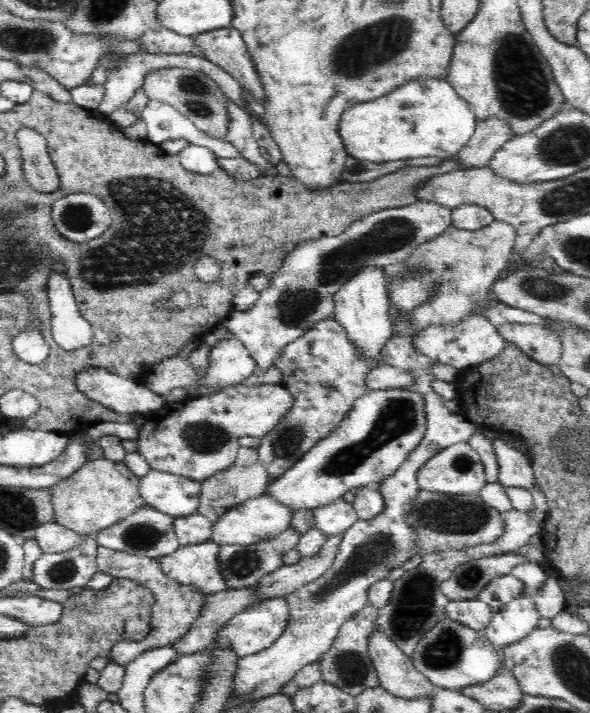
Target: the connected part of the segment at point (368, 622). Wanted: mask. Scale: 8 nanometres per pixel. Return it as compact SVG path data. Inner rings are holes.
M369 603L367 609L360 611L355 618L342 626L332 648L319 660L322 681L340 688L353 697L358 697L366 689L381 687L380 678L368 651L368 636L377 625L378 617L378 610Z

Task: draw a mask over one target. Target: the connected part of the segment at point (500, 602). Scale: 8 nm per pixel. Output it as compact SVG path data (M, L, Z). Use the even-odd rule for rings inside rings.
M509 573L508 576L492 580L491 584L488 584L476 598L488 604L496 614L501 612L508 602L512 602L514 598L520 598L524 592L524 582Z

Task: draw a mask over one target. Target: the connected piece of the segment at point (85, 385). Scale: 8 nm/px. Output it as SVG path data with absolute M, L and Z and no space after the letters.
M96 366L86 367L78 371L75 376L75 385L93 402L124 414L148 415L151 412L160 410L167 404L163 395L150 390L144 382L134 381Z

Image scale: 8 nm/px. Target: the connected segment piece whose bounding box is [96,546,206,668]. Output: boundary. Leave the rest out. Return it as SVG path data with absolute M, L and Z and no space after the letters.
M98 546L96 562L98 571L110 574L113 578L137 582L140 586L149 588L156 595L156 602L154 602L150 616L150 632L147 638L144 638L144 641L140 643L116 642L110 648L111 662L126 668L127 664L130 664L142 652L155 647L171 646L180 636L184 636L192 628L194 620L196 620L197 615L202 610L203 598L206 596L194 592L189 586L182 586L177 582L169 580L168 577L162 574L159 565L154 559Z

